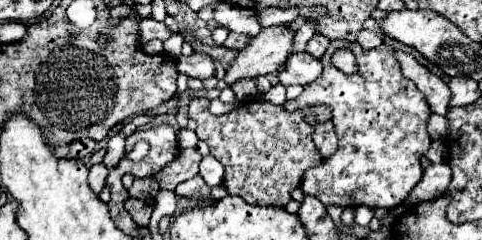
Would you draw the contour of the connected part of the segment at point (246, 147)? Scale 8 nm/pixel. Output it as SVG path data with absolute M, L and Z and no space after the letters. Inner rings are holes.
M196 97L190 101L188 115L198 123L198 139L206 141L210 155L224 165L224 187L228 195L240 195L252 205L286 207L292 201L292 189L300 185L304 173L322 163L322 155L312 141L312 131L318 123L330 119L330 111L326 111L326 107L290 113L282 105L274 105L264 99L246 101L224 115L212 115L208 107L210 101L206 97ZM306 115L314 115L316 125L306 123Z

